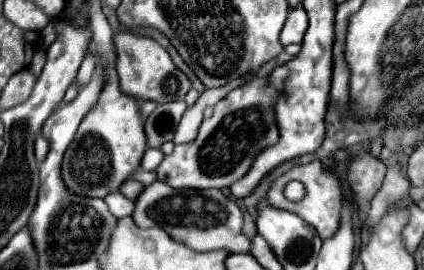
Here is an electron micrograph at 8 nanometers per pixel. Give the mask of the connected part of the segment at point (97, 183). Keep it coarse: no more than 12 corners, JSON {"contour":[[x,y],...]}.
{"contour":[[117,73],[63,155],[71,193],[103,199],[139,169],[139,101]]}

